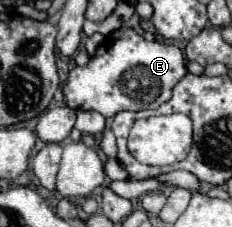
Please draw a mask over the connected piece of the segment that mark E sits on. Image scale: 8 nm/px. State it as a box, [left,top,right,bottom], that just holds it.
[63,28,187,118]

